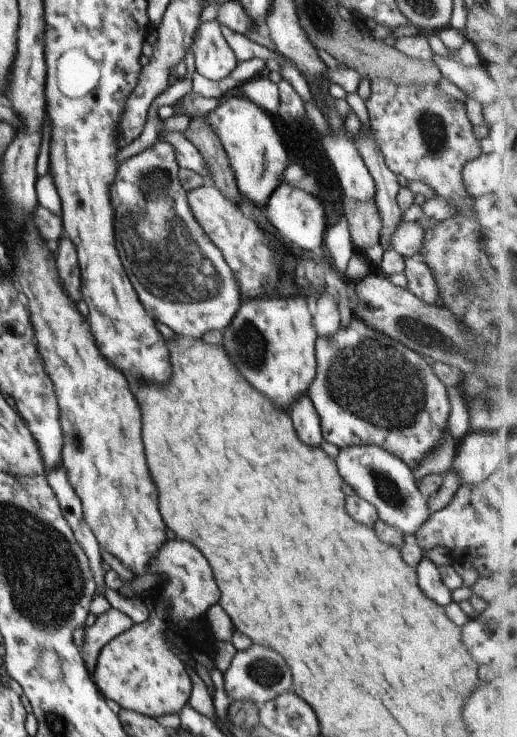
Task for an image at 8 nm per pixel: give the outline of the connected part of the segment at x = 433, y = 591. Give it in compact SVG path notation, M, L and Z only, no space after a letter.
M428 558L420 560L417 566L417 578L418 586L424 592L424 596L428 596L442 607L452 602L451 590L444 584L439 567L432 560Z

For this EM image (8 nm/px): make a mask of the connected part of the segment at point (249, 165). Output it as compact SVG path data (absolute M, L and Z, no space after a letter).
M226 96L219 105L208 112L206 120L214 128L220 144L226 151L239 192L254 206L263 209L272 190L278 188L278 180L286 170L286 150L274 124L274 116L244 96Z

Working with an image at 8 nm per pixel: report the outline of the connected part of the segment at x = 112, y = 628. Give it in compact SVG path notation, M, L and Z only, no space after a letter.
M113 607L99 616L91 627L86 628L84 644L81 646L81 655L86 665L86 670L94 678L94 668L100 651L111 640L134 626L132 619Z

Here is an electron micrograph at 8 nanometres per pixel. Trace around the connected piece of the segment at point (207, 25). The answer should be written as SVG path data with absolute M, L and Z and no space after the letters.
M217 19L200 24L194 36L192 52L196 72L211 81L226 78L239 64L223 32L220 31Z

